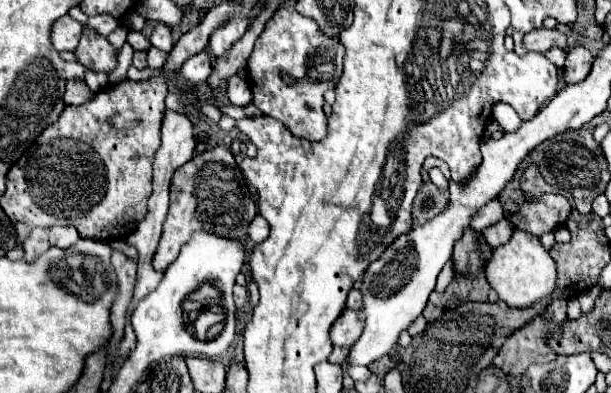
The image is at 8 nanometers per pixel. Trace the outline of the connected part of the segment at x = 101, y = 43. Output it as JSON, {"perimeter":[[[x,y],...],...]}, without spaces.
{"perimeter":[[[83,26],[81,42],[75,50],[75,56],[85,68],[95,72],[113,72],[119,64],[117,50],[111,46],[111,42],[89,26]]]}

